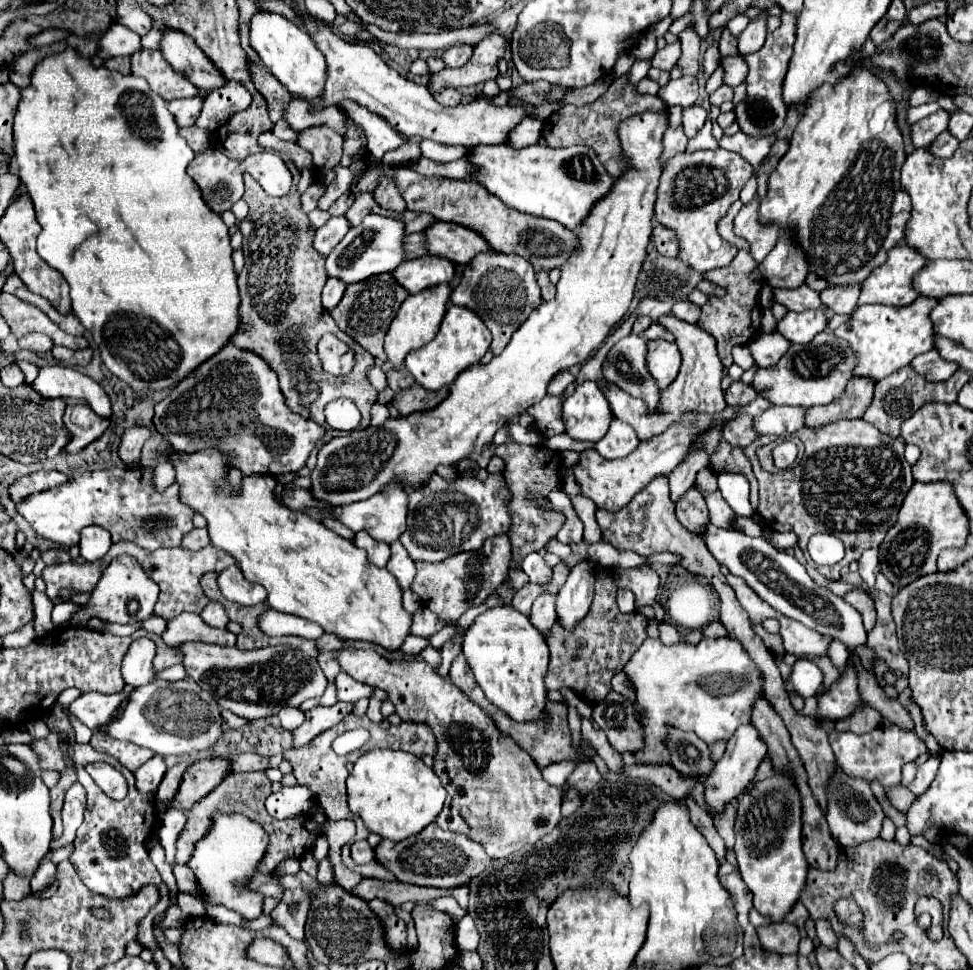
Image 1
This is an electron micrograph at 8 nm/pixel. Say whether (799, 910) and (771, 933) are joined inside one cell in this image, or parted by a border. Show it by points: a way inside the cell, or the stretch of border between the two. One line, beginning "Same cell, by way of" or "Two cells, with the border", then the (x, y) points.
Two cells, with the border (785, 921), (789, 922), (790, 924), (794, 924), (794, 926), (798, 927), (800, 938)

